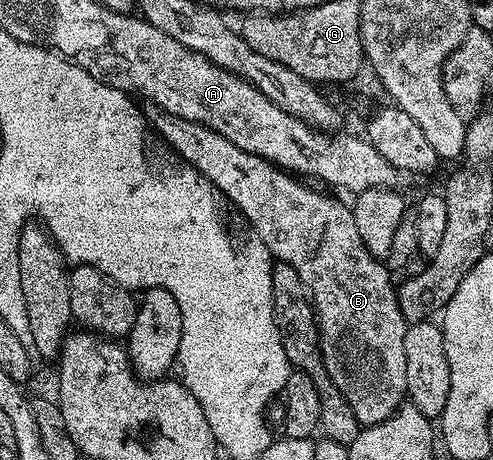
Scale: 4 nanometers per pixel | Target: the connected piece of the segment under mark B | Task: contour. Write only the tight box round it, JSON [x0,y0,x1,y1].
[143,103,407,426]

